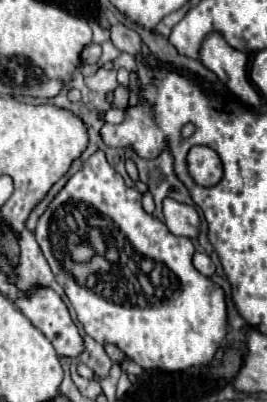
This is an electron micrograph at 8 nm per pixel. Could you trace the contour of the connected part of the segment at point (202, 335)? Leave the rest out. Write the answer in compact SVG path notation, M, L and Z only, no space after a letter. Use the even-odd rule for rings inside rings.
M97 151L95 155L91 155L83 167L67 181L67 185L61 189L61 193L53 199L53 203L49 205L49 209L43 213L43 217L39 219L39 225L37 225L37 243L57 279L57 283L65 289L75 313L77 313L77 321L83 325L85 333L89 337L93 337L97 343L113 343L117 345L125 357L129 357L131 361L135 361L137 365L141 365L145 371L147 369L161 369L161 371L183 371L187 367L193 367L193 365L207 365L217 349L219 349L219 343L225 339L227 331L229 331L229 323L227 323L227 311L225 311L225 297L223 297L223 289L219 285L215 285L211 279L207 279L205 275L201 275L193 263L191 263L191 257L195 253L195 247L191 243L189 237L177 237L177 235L171 235L171 231L167 229L165 223L161 223L159 219L155 219L153 215L147 215L141 207L141 193L133 187L127 187L123 183L123 177L107 163L105 155L101 151Z

